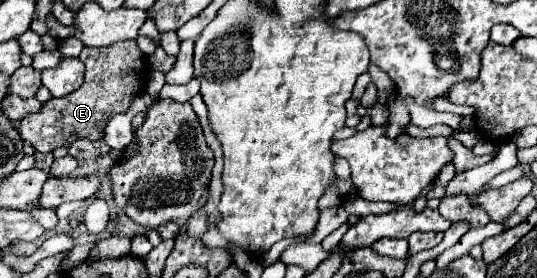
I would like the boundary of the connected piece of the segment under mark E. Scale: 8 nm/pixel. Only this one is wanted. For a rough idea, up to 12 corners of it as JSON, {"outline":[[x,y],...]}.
{"outline":[[136,40],[86,46],[86,82],[16,122],[42,154],[98,140],[128,110],[146,56]]}

